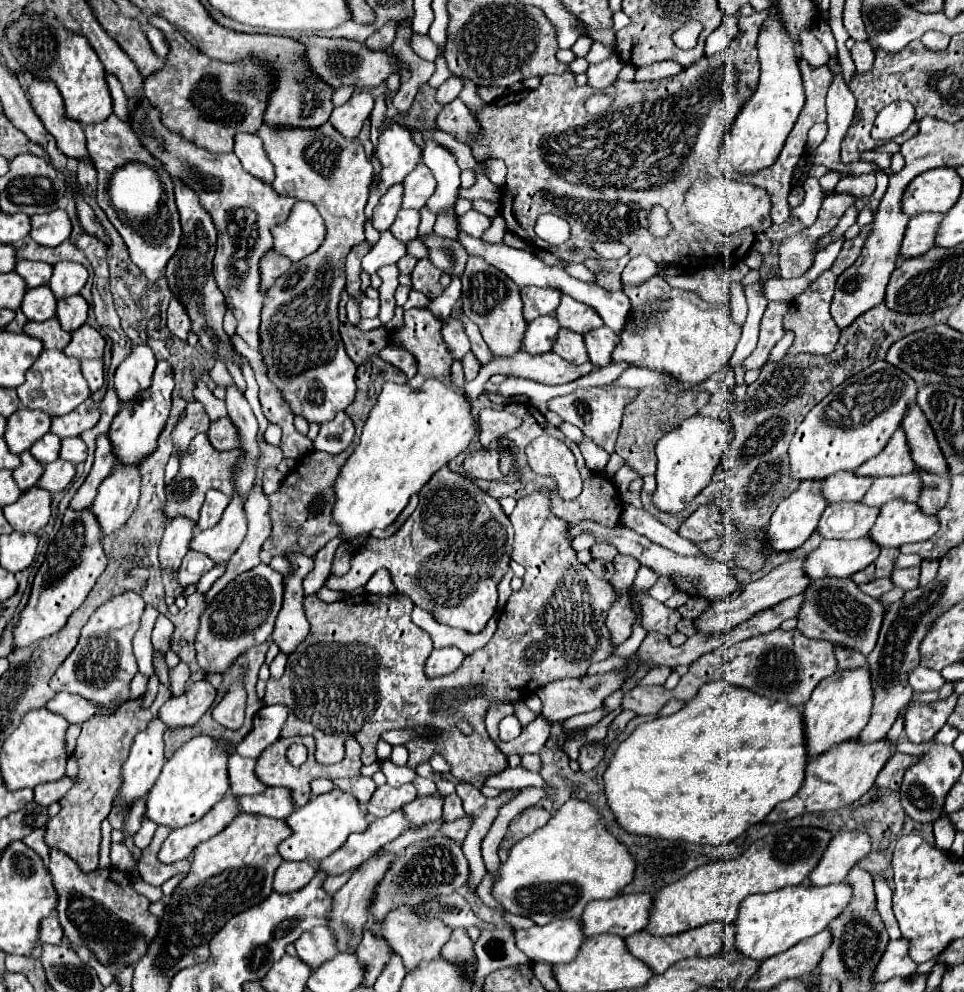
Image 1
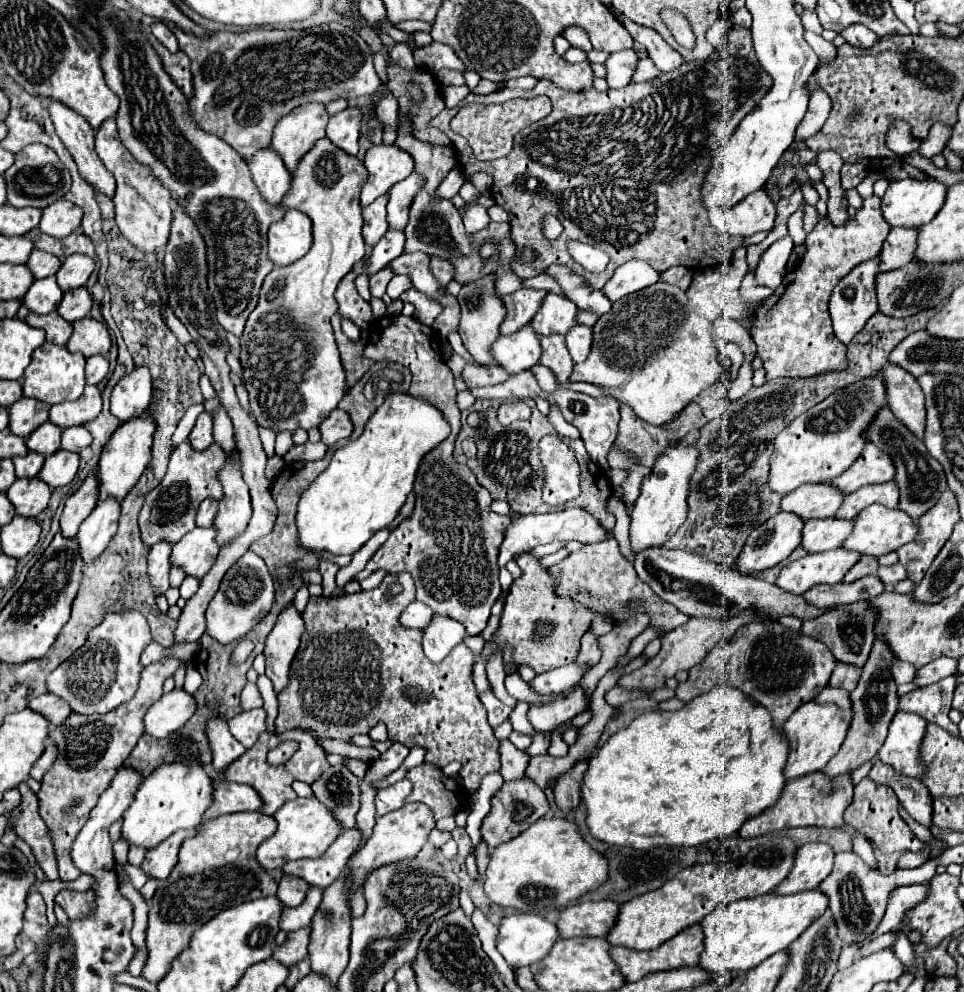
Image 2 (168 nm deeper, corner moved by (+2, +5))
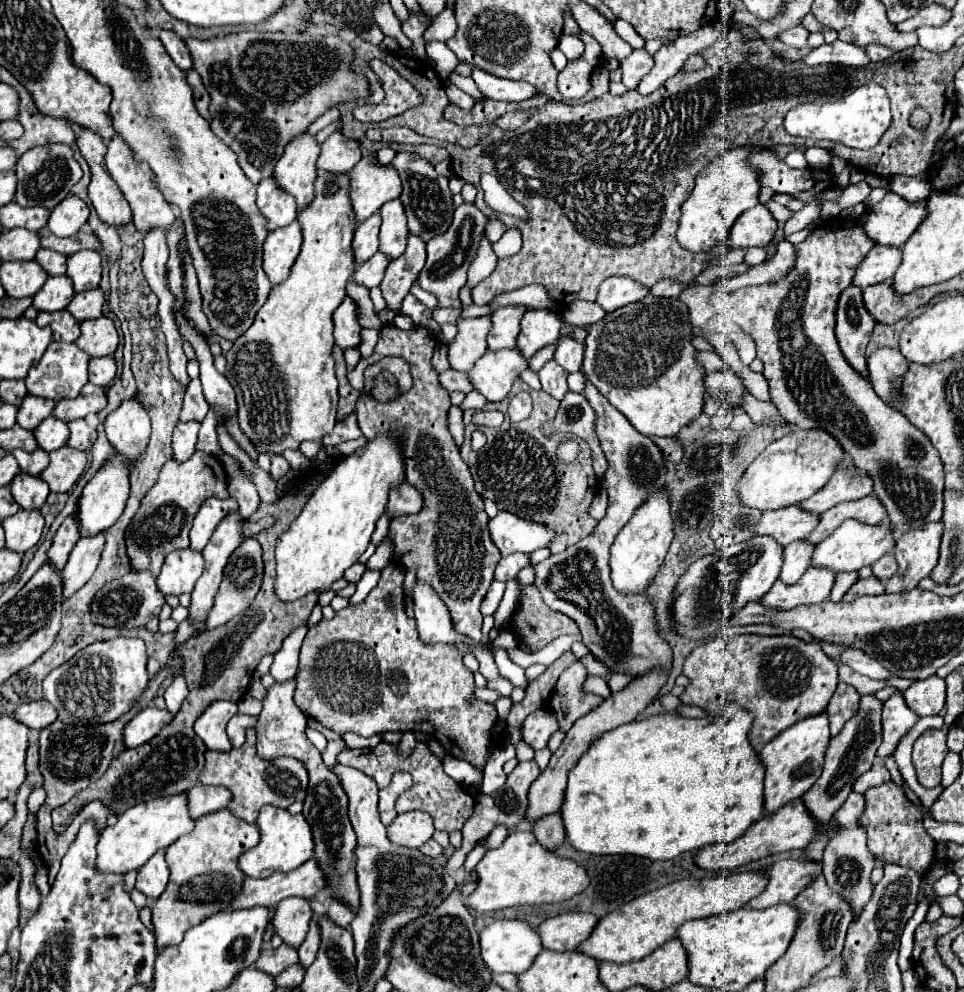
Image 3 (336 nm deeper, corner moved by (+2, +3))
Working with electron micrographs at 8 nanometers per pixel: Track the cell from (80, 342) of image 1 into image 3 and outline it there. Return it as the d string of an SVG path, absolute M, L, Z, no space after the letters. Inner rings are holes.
M108 317L82 321L82 335L78 337L76 345L82 351L104 351L104 353L92 353L92 357L104 357L112 355L110 351L116 351L118 347L118 331L114 327L114 321Z

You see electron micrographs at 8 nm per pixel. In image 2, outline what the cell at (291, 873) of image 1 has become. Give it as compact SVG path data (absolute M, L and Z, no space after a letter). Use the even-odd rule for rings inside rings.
M286 875L280 879L276 895L286 907L296 907L304 901L304 895L308 889L310 885L304 879L294 879L294 875Z

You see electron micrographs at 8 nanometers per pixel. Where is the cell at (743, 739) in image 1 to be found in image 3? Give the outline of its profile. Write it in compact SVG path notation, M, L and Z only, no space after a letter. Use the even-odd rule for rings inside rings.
M730 703L726 705L722 715L708 715L704 719L686 719L678 713L662 713L662 715L654 715L642 721L632 721L632 723L620 725L618 729L602 733L598 741L590 743L588 751L576 761L576 765L570 769L570 775L568 775L564 803L560 807L560 817L564 823L568 843L576 851L590 853L590 855L636 855L636 857L646 857L652 861L660 861L660 859L666 861L666 859L678 857L680 853L700 849L704 845L730 843L742 837L742 833L746 833L746 829L752 823L762 819L762 811L764 811L764 765L758 761L756 751L748 743L750 725L752 725L750 713L742 709L740 705Z

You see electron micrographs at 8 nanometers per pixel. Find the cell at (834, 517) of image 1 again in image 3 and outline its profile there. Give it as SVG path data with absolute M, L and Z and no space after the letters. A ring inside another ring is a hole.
M794 541L792 545L784 547L784 565L780 571L780 581L786 585L794 585L810 567L812 553L814 545L808 545L806 541Z

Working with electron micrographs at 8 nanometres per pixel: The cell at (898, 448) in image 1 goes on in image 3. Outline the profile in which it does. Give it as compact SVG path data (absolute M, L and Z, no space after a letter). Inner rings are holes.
M848 465L846 469L838 469L834 477L830 477L830 481L816 495L802 501L800 509L820 515L838 503L862 499L870 493L872 493L872 479L854 465Z

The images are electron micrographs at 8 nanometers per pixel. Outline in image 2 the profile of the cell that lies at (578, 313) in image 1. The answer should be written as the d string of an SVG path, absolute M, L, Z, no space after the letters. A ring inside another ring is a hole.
M548 293L544 297L538 315L534 317L534 329L540 335L552 335L552 333L564 335L566 331L570 331L570 327L578 325L576 317L578 317L578 307L574 307L570 299L556 293Z

